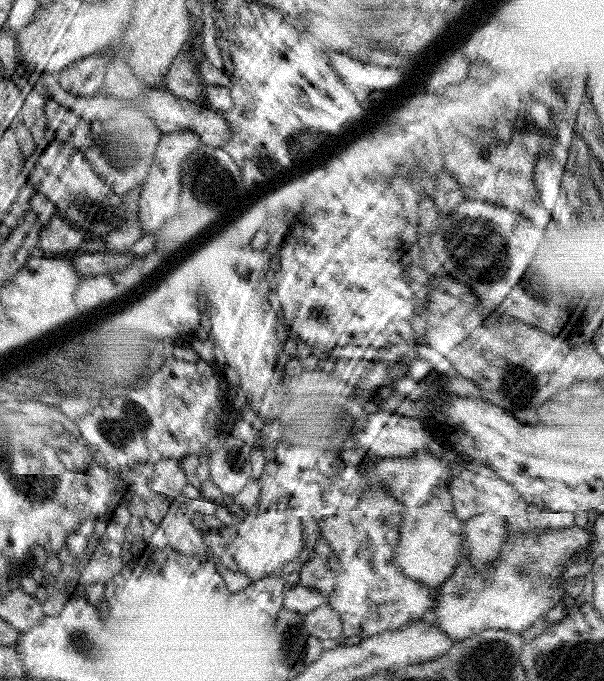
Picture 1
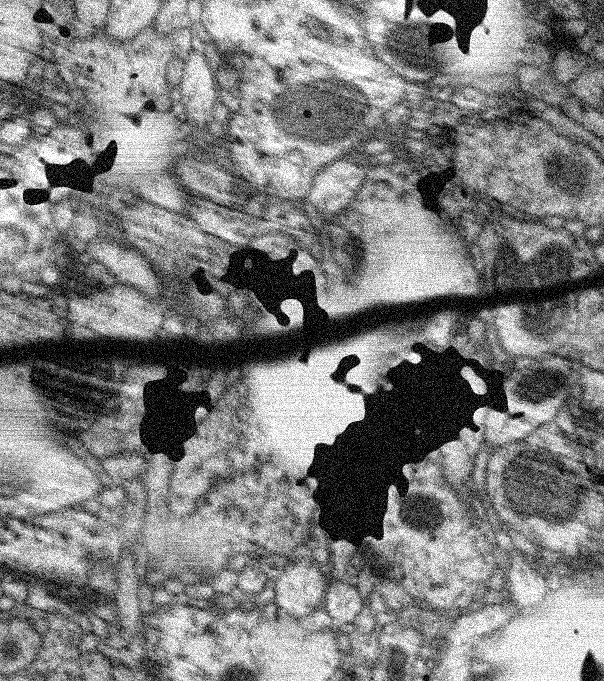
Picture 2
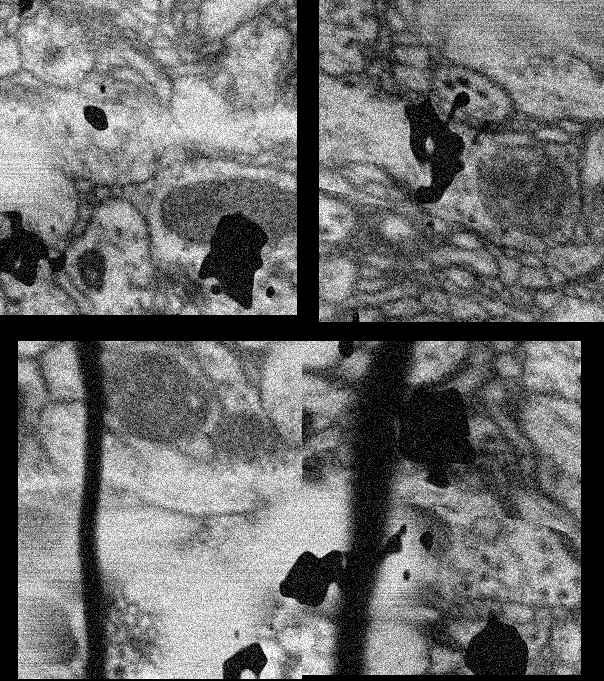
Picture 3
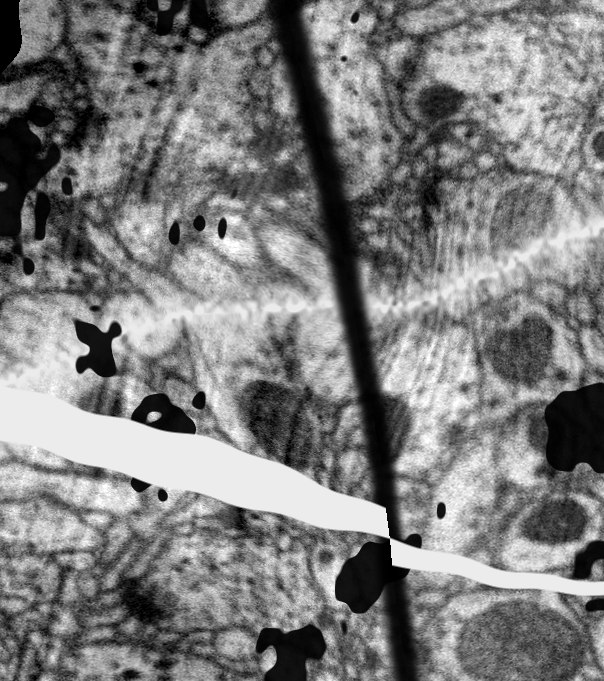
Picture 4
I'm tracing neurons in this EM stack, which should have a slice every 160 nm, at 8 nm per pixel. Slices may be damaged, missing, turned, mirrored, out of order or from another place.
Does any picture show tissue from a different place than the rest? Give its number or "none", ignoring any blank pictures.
none

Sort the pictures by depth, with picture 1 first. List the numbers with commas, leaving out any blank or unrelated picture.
1, 2, 4, 3

